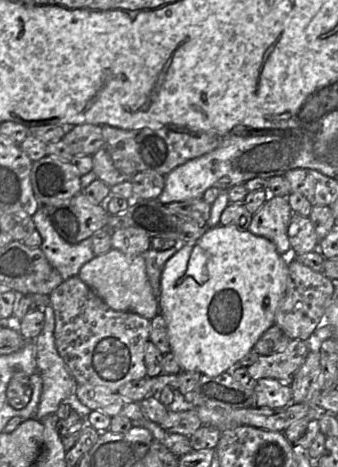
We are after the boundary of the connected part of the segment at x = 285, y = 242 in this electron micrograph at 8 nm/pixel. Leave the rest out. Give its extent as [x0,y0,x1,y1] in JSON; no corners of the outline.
[248,196,292,255]

